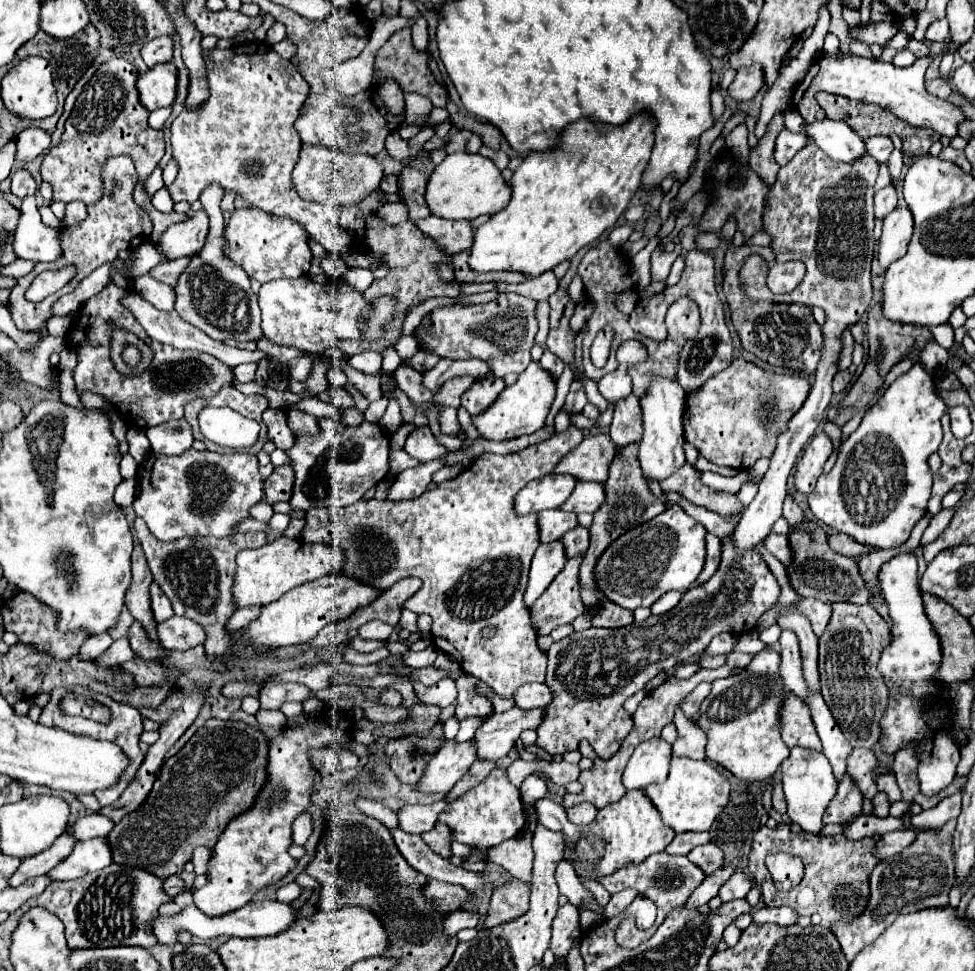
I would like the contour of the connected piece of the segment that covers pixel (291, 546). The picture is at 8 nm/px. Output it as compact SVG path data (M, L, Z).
M278 537L272 543L266 543L260 549L244 549L236 557L236 577L232 585L234 607L242 609L248 605L268 605L280 599L290 589L304 585L308 581L316 581L332 571L340 571L344 565L344 555L340 549L332 549L320 543L306 543L302 539Z

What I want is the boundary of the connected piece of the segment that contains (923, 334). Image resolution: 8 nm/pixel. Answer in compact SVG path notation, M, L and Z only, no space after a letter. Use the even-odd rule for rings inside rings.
M876 303L870 311L868 311L868 319L866 319L866 327L868 327L868 361L866 367L862 371L862 375L858 377L858 381L850 387L848 395L844 397L844 409L838 413L838 417L834 419L834 423L838 427L842 427L856 411L860 411L860 405L870 403L874 399L874 395L878 393L878 389L882 387L888 371L894 367L896 361L900 361L906 353L910 353L910 359L918 359L920 349L924 347L924 343L928 339L932 339L932 333L926 327L914 327L914 325L900 325L896 321L888 321L882 313L882 305Z

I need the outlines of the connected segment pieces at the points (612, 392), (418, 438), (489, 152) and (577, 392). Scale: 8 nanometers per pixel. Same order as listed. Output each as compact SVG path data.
M618 367L616 371L604 375L598 381L598 391L608 403L622 401L624 397L628 397L632 393L632 379L628 377L624 367Z
M428 425L416 427L416 429L408 435L404 449L406 449L414 459L418 459L418 461L422 461L422 463L424 463L424 461L432 461L432 459L444 459L446 453L448 453L446 447L442 447L442 445L436 441L436 437L434 437L434 433L430 431Z
M482 145L479 154L493 160L500 170L505 169L509 163L509 157L503 151L494 151L485 145Z
M572 381L570 385L570 393L566 397L566 403L564 403L564 411L582 411L584 405L588 403L586 399L586 391L584 391L584 383L582 381Z

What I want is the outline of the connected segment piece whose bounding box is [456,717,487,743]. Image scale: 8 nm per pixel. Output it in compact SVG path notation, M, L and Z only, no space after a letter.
M468 717L462 719L462 721L460 721L460 731L458 731L458 735L456 735L456 741L460 741L460 743L464 743L464 741L470 741L470 739L474 737L476 729L478 729L478 727L480 727L480 725L482 725L486 719L487 717Z

